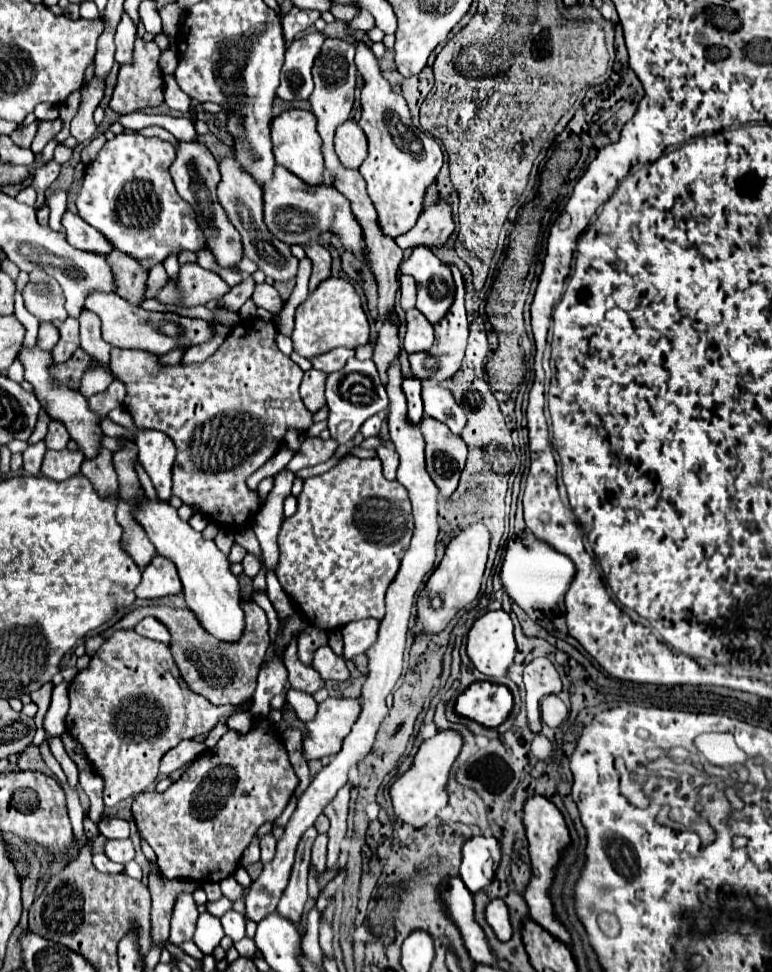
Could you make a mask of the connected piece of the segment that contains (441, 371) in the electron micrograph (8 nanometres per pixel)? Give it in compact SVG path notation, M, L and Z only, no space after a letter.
M450 266L450 270L452 270L454 282L456 282L456 300L454 300L454 306L450 308L450 312L440 322L434 324L436 346L432 352L410 354L410 368L412 368L414 376L420 380L436 378L440 382L440 380L454 376L462 366L462 358L464 358L464 350L466 350L466 342L468 342L468 320L466 320L466 308L464 308L464 280L456 266Z

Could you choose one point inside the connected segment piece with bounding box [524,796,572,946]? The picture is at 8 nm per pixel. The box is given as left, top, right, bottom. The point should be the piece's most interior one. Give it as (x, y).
(545, 827)

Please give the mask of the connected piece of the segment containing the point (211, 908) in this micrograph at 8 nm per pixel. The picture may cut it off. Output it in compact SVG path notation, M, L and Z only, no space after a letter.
M220 898L220 900L216 900L216 902L208 902L208 912L210 914L214 914L214 916L222 916L222 914L226 914L226 910L232 910L232 900L228 900L228 898Z

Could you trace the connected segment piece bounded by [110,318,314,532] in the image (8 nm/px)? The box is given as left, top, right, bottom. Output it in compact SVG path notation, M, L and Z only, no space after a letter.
M260 318L240 320L206 362L188 366L158 368L158 356L150 352L112 348L110 370L126 384L128 394L124 398L124 408L132 414L134 424L138 428L160 430L176 444L178 456L172 470L172 494L188 506L198 506L200 512L224 532L236 532L248 526L262 508L260 494L250 490L246 480L282 448L288 430L306 432L314 424L314 414L306 410L298 394L304 372L278 350L276 334L274 322L264 322Z

